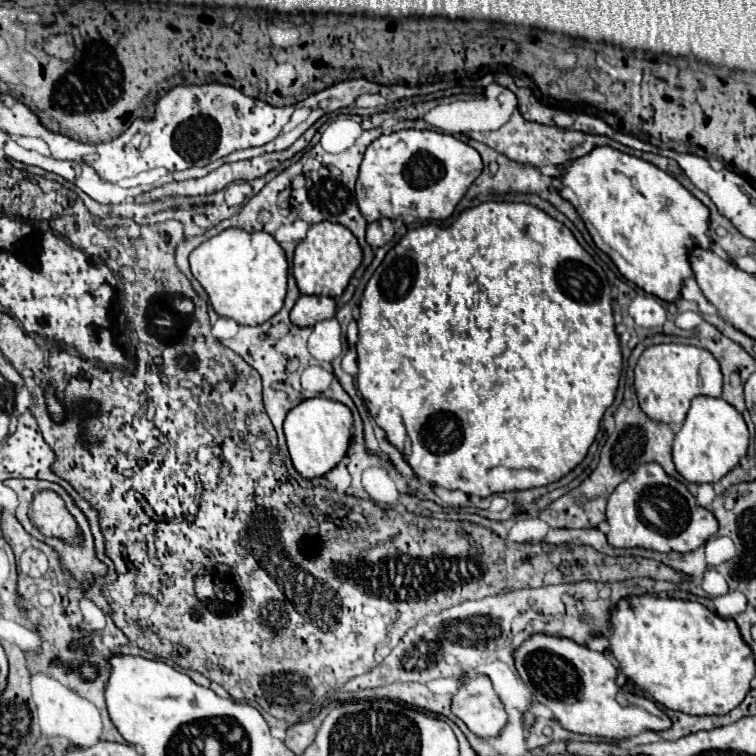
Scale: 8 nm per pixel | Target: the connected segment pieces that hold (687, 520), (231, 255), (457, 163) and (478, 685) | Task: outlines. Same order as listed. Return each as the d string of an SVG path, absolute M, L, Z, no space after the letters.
M656 462L640 466L628 480L616 486L606 504L606 520L610 524L606 538L612 548L644 548L656 552L692 552L718 530L714 514L698 506L688 488L670 478Z
M228 228L206 240L190 254L190 270L204 286L214 312L240 326L260 326L284 304L288 262L274 236L266 232L244 232Z
M400 130L374 140L362 160L360 176L356 182L356 200L366 222L376 222L380 218L402 220L404 224L428 222L428 220L448 220L470 188L470 184L480 176L482 170L480 154L466 142L454 138L452 134L436 130Z
M486 676L466 682L452 698L450 708L452 714L458 716L478 738L494 738L508 724L504 704Z

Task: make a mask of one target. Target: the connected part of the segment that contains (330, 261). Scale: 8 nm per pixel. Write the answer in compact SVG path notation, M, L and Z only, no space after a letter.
M318 222L310 226L308 236L296 246L292 272L302 294L338 298L346 290L360 262L362 262L360 244L346 226L332 224L332 222Z

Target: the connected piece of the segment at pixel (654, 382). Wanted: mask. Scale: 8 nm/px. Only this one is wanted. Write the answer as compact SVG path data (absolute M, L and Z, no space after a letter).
M658 344L650 346L642 352L636 368L634 368L634 388L638 396L638 404L654 422L664 424L682 424L686 412L690 408L692 398L722 396L722 372L716 358L698 346L686 344Z

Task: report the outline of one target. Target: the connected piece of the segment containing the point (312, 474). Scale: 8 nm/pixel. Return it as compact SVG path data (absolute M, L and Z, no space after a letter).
M310 398L294 406L284 420L284 434L292 466L304 480L314 480L328 474L346 454L350 444L352 412L334 400L328 398Z

